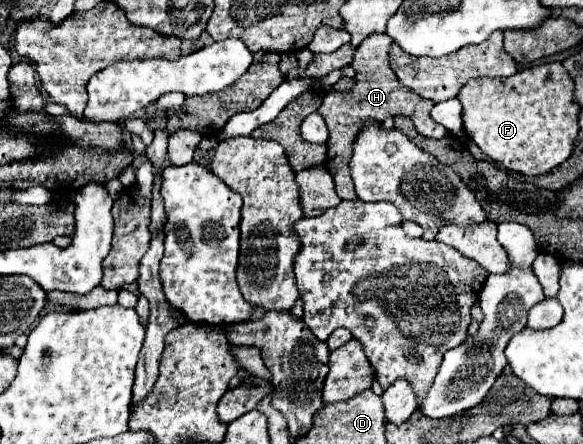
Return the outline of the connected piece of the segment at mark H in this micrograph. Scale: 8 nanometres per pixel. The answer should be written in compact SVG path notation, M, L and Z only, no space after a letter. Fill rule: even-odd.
M371 34L367 36L357 52L355 52L355 58L351 62L351 66L355 68L357 72L357 86L349 92L335 92L335 90L329 90L321 108L319 108L319 114L323 116L327 128L329 128L329 140L327 140L327 160L325 160L325 168L329 170L329 174L333 176L335 180L335 190L337 194L343 198L343 200L355 200L357 194L351 192L351 174L349 174L349 160L351 160L351 154L353 154L353 142L357 138L357 134L361 132L363 124L367 120L373 120L373 122L383 122L385 118L389 116L407 116L413 120L417 132L421 136L427 136L427 138L445 138L449 136L447 128L443 128L441 124L437 124L429 112L433 108L433 102L427 100L427 98L421 98L419 94L411 92L409 88L405 88L395 72L391 70L389 66L389 46L391 46L391 38L387 34Z

